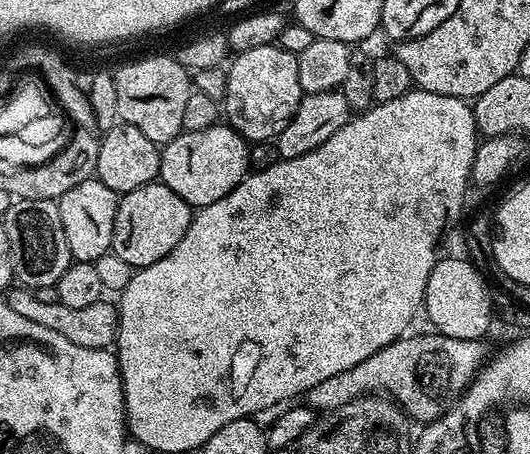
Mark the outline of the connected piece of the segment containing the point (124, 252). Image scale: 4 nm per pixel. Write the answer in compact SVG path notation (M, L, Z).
M161 182L140 186L119 199L116 226L110 243L112 252L133 266L162 262L164 254L185 240L191 217L190 204L184 202L176 190L168 190L168 186Z

